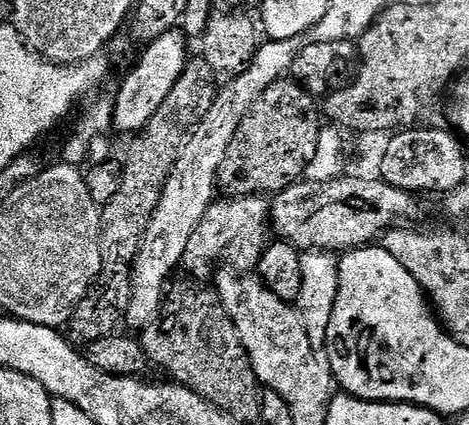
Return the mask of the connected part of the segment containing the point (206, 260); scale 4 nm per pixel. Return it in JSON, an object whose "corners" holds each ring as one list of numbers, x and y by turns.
{"corners":[[250,194,249,196,241,196,240,198,220,197,211,203,211,207,205,212,205,216,201,216,201,220,197,224,197,228,193,232,193,236,189,236,189,244,185,248,185,256,183,257,181,266,185,271,188,270,192,274,190,277,195,280,203,280,199,278,207,278,216,273,219,261,224,258,224,263,230,264,236,271,251,272,256,269,263,255,263,249,269,245,269,223,271,221,271,202,266,197,258,194]]}

